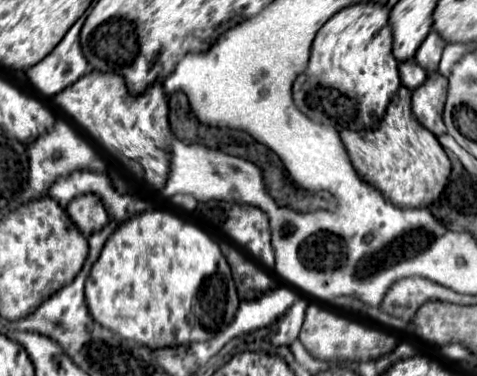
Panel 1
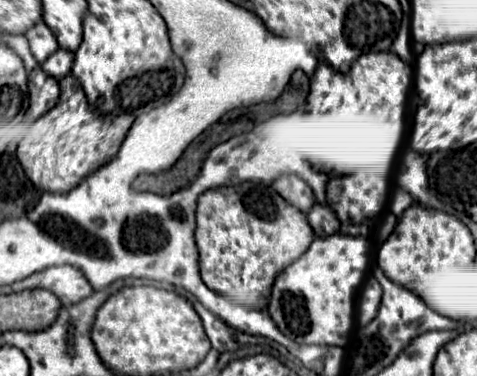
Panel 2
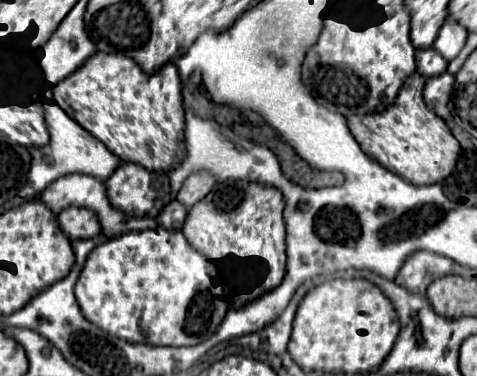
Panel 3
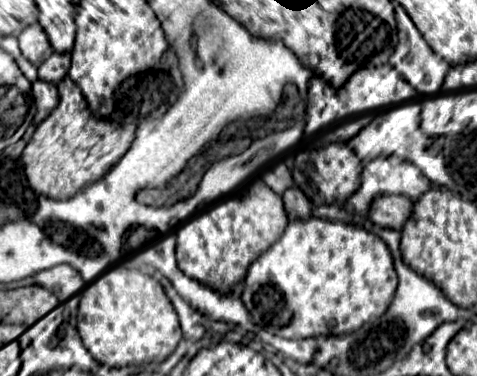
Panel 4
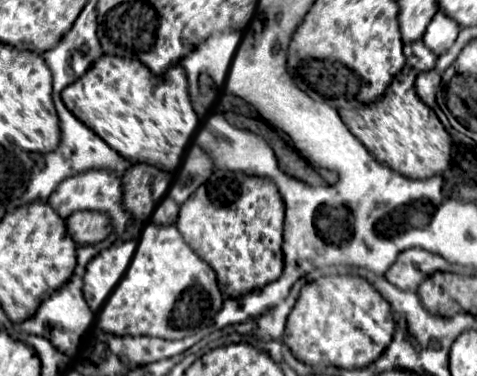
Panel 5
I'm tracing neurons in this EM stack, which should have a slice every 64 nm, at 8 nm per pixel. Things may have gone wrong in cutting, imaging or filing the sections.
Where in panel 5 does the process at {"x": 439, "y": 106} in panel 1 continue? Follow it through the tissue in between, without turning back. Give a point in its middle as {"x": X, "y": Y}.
{"x": 428, "y": 82}

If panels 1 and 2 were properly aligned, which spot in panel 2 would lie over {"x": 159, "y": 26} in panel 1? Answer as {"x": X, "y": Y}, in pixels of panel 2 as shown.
{"x": 324, "y": 12}

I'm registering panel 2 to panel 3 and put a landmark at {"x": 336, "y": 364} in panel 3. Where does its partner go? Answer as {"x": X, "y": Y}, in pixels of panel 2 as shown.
{"x": 159, "y": 363}

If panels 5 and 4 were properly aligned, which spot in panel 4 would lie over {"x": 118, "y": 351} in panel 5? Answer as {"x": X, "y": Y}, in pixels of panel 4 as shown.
{"x": 342, "y": 351}

